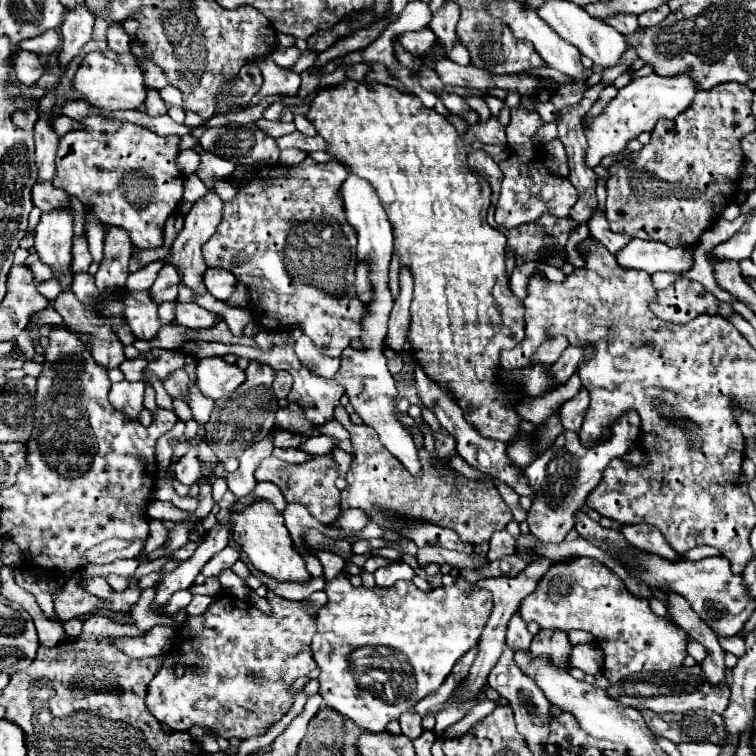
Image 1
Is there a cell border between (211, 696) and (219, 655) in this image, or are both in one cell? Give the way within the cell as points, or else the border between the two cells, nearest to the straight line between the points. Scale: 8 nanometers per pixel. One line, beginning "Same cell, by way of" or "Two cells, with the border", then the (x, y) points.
Same cell, by way of (212, 674)

